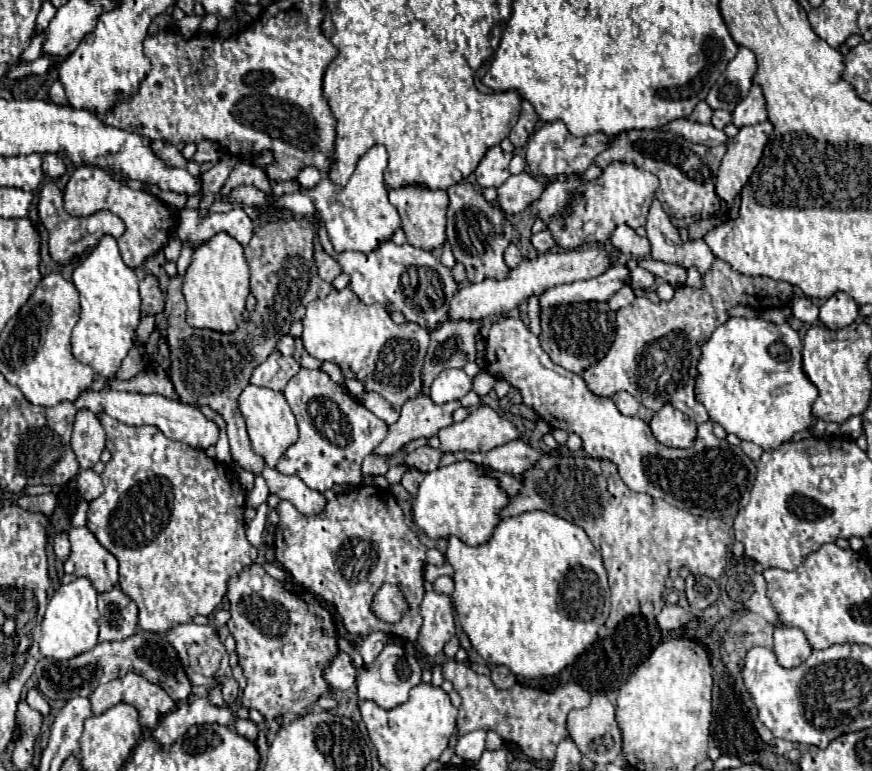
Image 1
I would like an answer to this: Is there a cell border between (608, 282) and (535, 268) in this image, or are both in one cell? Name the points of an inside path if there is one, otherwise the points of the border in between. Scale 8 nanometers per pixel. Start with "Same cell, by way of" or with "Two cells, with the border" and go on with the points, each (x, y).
Two cells, with the border (540, 296), (547, 289), (557, 285), (599, 277), (600, 274), (605, 273), (613, 265)

